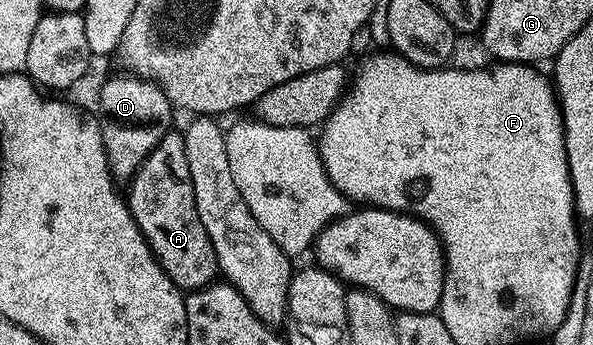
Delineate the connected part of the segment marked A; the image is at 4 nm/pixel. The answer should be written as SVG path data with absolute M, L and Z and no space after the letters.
M184 132L165 133L137 168L128 185L127 204L131 215L166 275L182 291L196 291L210 284L219 273L217 256L195 207Z

